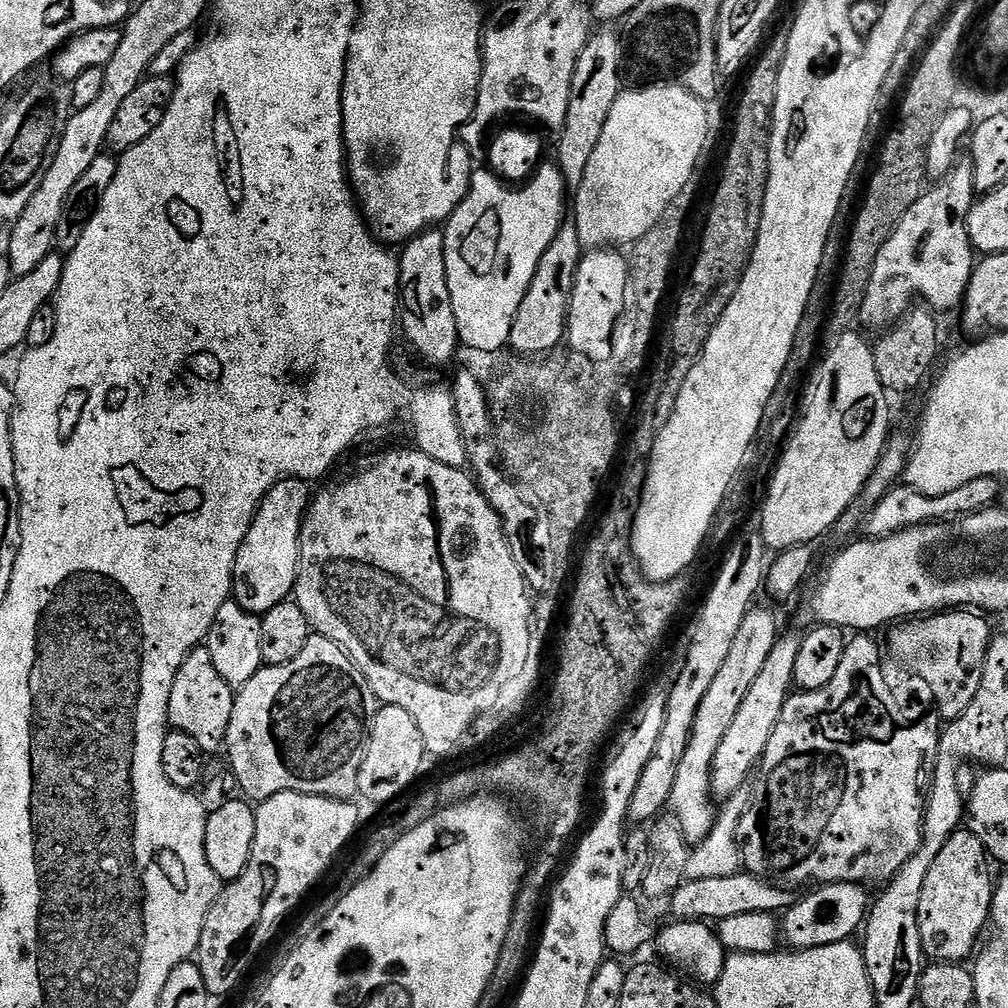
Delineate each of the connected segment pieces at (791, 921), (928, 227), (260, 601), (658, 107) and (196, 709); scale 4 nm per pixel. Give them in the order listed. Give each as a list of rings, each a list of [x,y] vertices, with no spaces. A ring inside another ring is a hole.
[[[826,884],[804,894],[809,896],[804,896],[801,900],[799,897],[786,909],[779,921],[783,943],[789,949],[799,950],[834,946],[843,940],[851,941],[852,935],[861,931],[868,915],[870,896],[864,891],[859,884]]]
[[[964,156],[943,178],[921,193],[878,252],[862,302],[863,327],[891,328],[913,307],[916,298],[922,298],[936,312],[957,309],[963,303],[976,265],[976,252],[968,234],[969,211],[975,201],[973,164]]]
[[[285,478],[262,498],[234,562],[232,596],[247,612],[261,617],[293,595],[300,561],[300,523],[314,495],[309,481]]]
[[[677,84],[640,86],[637,92],[621,91],[602,129],[602,138],[586,165],[585,180],[574,197],[574,217],[583,247],[604,250],[609,246],[631,246],[661,218],[666,206],[679,193],[691,176],[698,172],[700,155],[708,144],[708,107],[694,94]]]
[[[207,647],[194,649],[174,678],[168,703],[168,722],[175,731],[190,734],[194,742],[206,754],[225,747],[224,739],[230,726],[230,714],[234,710],[234,689],[214,670],[214,658],[210,658]]]

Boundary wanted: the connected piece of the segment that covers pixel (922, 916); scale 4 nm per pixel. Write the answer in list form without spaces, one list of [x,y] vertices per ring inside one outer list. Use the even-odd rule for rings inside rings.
[[[957,830],[942,846],[942,851],[936,855],[930,865],[930,872],[926,874],[926,880],[922,885],[922,896],[918,902],[918,934],[920,935],[920,947],[923,955],[932,962],[954,964],[964,962],[973,955],[972,939],[980,927],[987,925],[992,911],[993,877],[988,877],[988,864],[990,857],[985,852],[982,842],[974,838],[974,834],[967,830]]]

